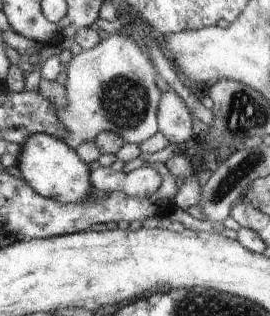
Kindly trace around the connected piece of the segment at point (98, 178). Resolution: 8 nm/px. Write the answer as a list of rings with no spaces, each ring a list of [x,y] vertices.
[[[100,166],[89,175],[91,185],[105,192],[124,192],[128,197],[150,197],[160,188],[162,176],[155,169],[142,166],[134,171],[114,172],[110,167]]]

